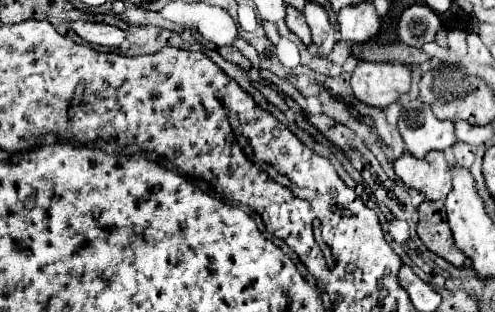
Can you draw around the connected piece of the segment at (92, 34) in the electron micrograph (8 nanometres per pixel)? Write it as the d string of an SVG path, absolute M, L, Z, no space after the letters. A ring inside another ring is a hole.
M70 21L68 27L80 35L88 43L96 45L108 45L108 47L118 47L124 39L124 31L106 23L88 23L88 21Z

